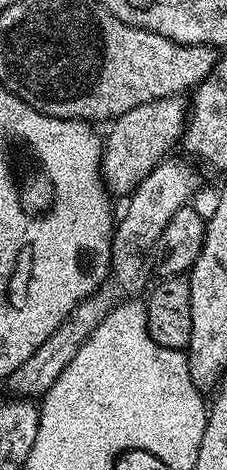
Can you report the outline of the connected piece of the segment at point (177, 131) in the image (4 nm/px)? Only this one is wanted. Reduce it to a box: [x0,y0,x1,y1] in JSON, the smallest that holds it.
[100,98,186,197]

